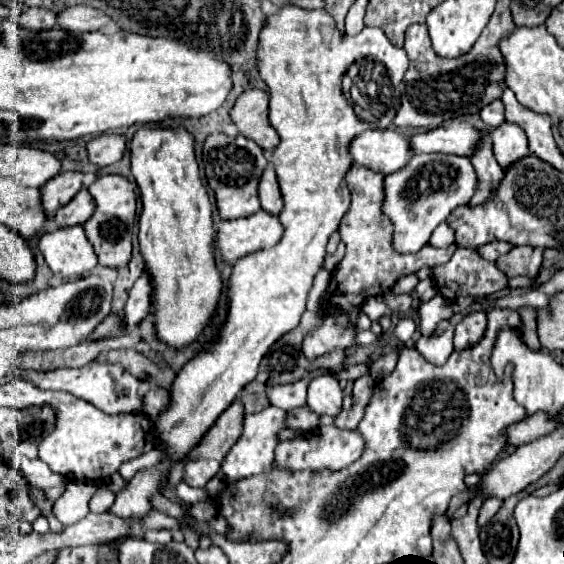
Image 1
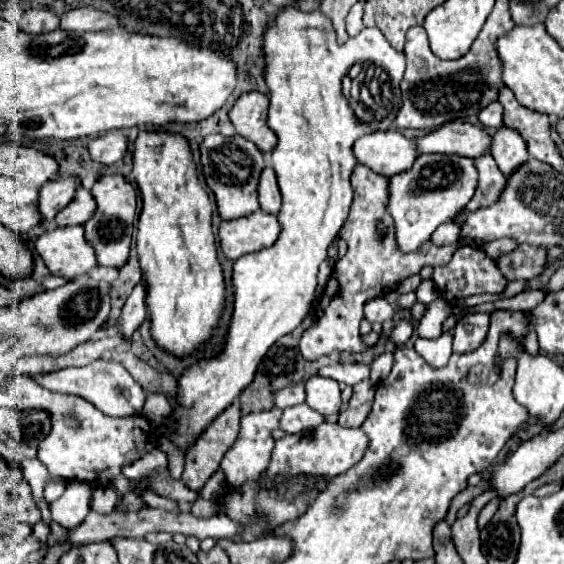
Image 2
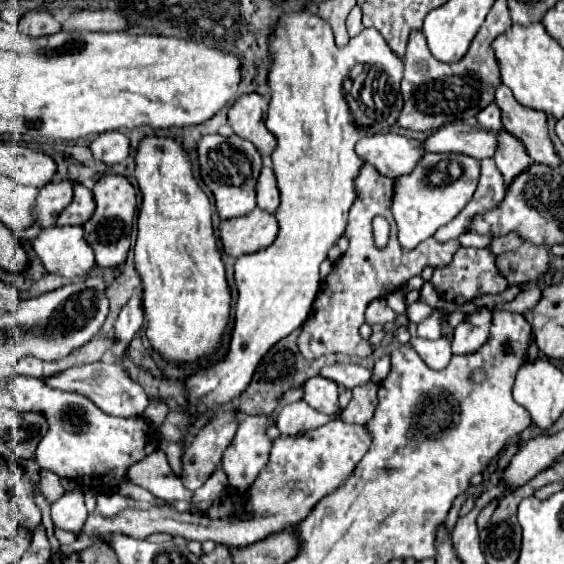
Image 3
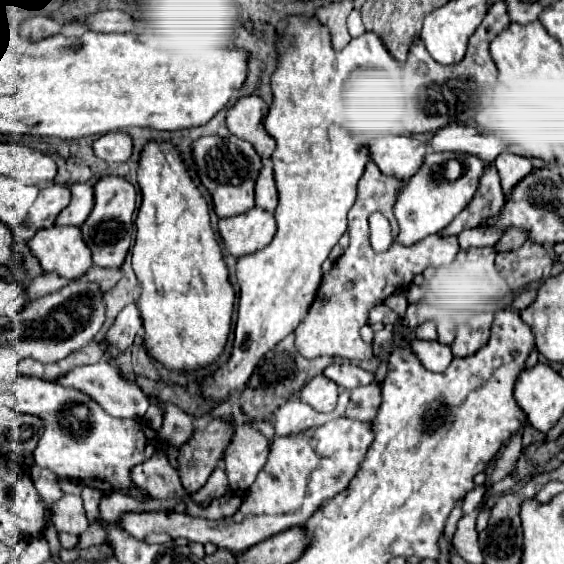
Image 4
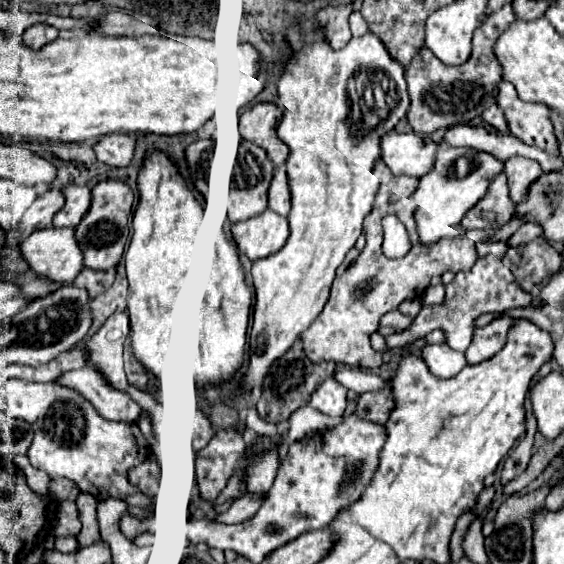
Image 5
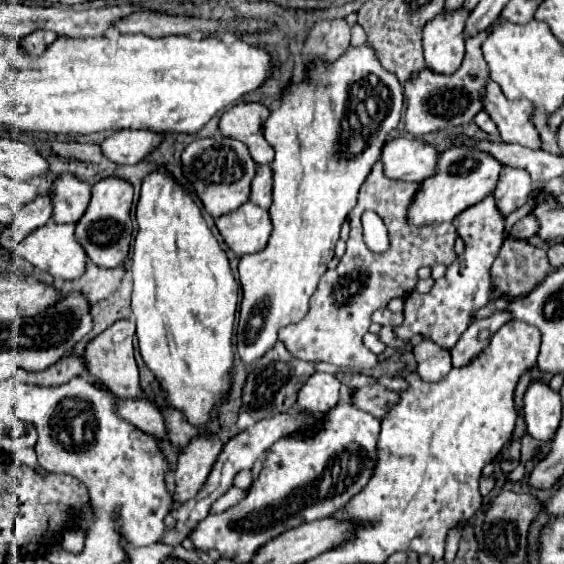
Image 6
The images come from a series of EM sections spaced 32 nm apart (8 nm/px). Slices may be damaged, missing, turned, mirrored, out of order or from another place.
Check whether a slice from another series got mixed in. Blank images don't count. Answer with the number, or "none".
none

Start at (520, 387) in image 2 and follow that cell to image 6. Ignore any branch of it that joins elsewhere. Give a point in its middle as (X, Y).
(542, 408)

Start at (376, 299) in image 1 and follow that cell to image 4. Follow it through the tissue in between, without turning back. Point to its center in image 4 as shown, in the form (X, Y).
(382, 314)

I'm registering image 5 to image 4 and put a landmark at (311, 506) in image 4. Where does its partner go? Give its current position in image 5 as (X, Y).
(325, 511)

